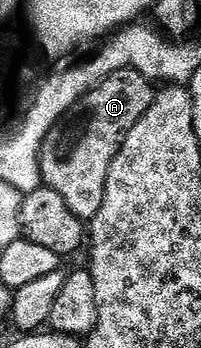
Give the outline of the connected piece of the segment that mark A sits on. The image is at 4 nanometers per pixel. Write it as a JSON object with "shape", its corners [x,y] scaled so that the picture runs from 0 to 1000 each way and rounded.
{"shape":[[[587,201],[438,264],[383,322],[333,322],[229,385],[194,454],[214,537],[284,552],[398,632],[448,638],[488,615],[507,557],[527,552],[547,466],[567,466],[667,351],[687,351],[746,305],[761,273],[761,233],[687,213],[687,201]]]}

